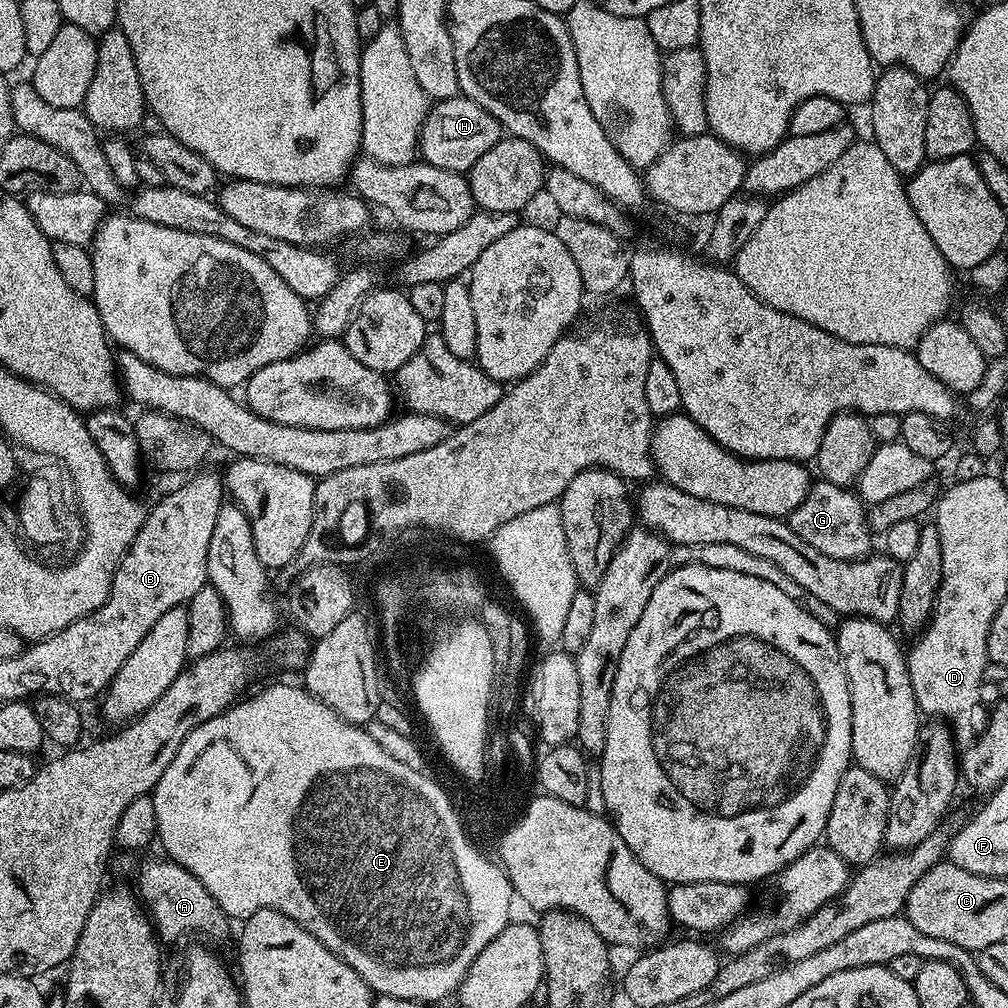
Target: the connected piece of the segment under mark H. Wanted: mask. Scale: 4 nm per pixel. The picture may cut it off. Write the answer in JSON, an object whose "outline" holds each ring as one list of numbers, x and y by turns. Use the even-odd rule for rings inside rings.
{"outline":[[463,94,454,98,435,101,428,109,428,116,420,128,419,155,423,163,438,166,438,170,450,170,466,174,502,138,499,122,478,102]]}

